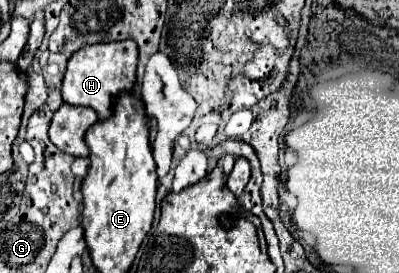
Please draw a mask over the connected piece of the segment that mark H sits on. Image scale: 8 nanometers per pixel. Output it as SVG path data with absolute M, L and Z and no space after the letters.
M129 41L115 43L97 43L87 45L73 53L67 63L67 71L63 77L63 99L69 105L91 107L97 111L99 119L109 119L113 113L113 105L121 93L131 93L135 87L135 69L137 69L139 47Z

